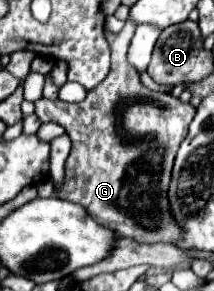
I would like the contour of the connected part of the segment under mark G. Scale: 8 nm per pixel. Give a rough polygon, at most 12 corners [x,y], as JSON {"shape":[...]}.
{"shape":[[137,22],[111,74],[35,114],[73,142],[59,198],[139,244],[175,244],[171,170],[195,108],[139,86]]}

